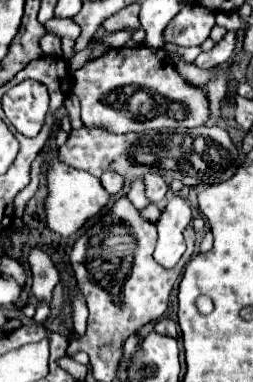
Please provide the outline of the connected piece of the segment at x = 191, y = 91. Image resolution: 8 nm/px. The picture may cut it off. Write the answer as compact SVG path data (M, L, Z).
M122 47L110 49L102 57L88 61L72 75L72 93L82 105L82 123L102 127L110 133L142 133L148 129L192 129L210 119L208 95L190 85L174 67L164 49Z

